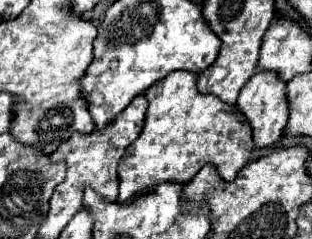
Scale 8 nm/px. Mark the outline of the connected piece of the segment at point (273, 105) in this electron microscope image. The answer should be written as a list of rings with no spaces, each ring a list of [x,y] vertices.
[[[265,72],[255,74],[243,86],[239,100],[237,100],[237,108],[241,114],[245,114],[245,120],[253,128],[253,148],[255,150],[275,144],[279,140],[279,136],[283,134],[283,130],[287,126],[287,118],[289,118],[289,104],[285,98],[285,82],[281,82],[277,78],[277,74],[273,74],[273,76],[265,74]]]

